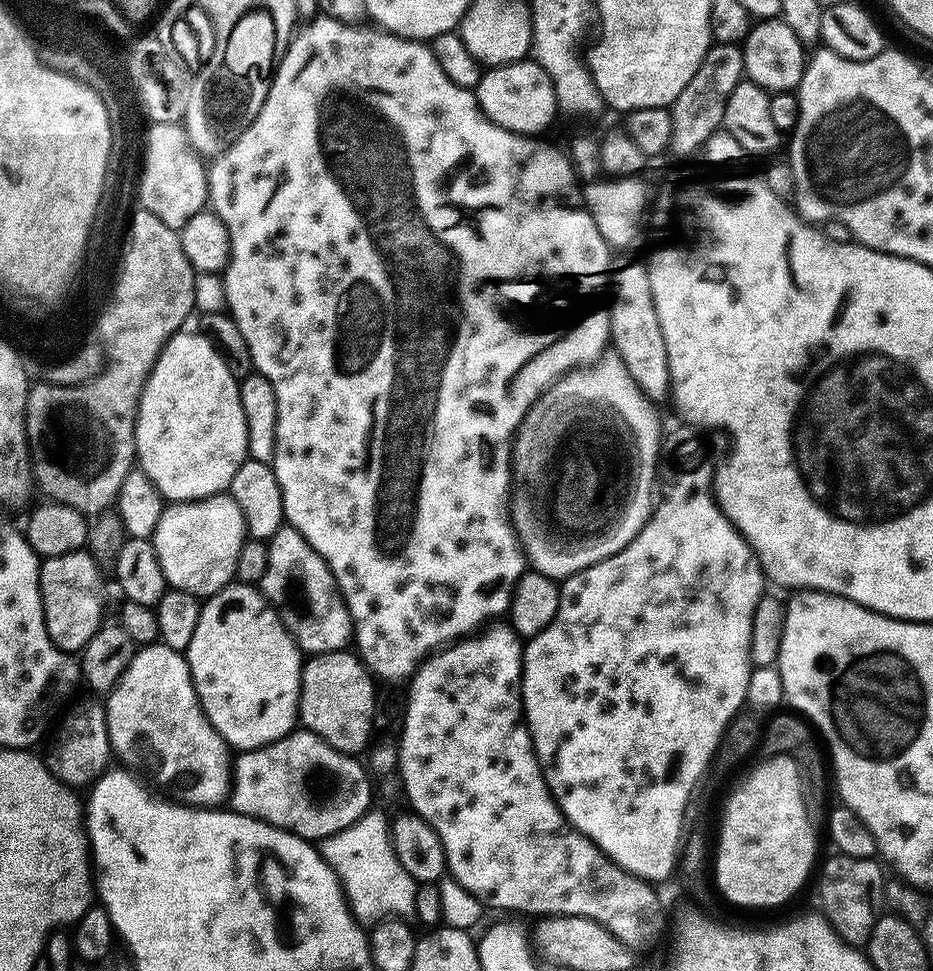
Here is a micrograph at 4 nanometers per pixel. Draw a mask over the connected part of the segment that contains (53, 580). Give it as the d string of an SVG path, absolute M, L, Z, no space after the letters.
M88 550L67 552L61 556L47 557L40 565L40 597L46 630L50 638L63 652L79 653L94 638L96 631L105 623L104 617L104 584L100 581L100 568L97 557Z

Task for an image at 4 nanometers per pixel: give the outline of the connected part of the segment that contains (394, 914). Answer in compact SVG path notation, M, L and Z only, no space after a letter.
M369 810L346 830L319 841L318 851L336 872L340 886L348 897L348 907L361 922L379 922L385 918L408 918L414 913L417 881L398 862L390 839L390 820Z

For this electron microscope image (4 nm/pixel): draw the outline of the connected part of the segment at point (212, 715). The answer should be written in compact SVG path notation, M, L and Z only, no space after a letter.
M233 582L207 597L200 605L200 617L187 646L186 659L206 718L233 749L262 748L297 727L302 653L288 627L280 621L279 611L269 604L259 587Z

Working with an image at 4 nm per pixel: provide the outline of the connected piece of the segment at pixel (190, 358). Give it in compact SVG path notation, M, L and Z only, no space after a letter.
M181 330L160 349L151 371L143 381L135 405L135 463L149 484L168 502L202 500L223 493L229 487L238 466L248 456L248 427L240 401L237 377L226 370L226 362L199 331Z

